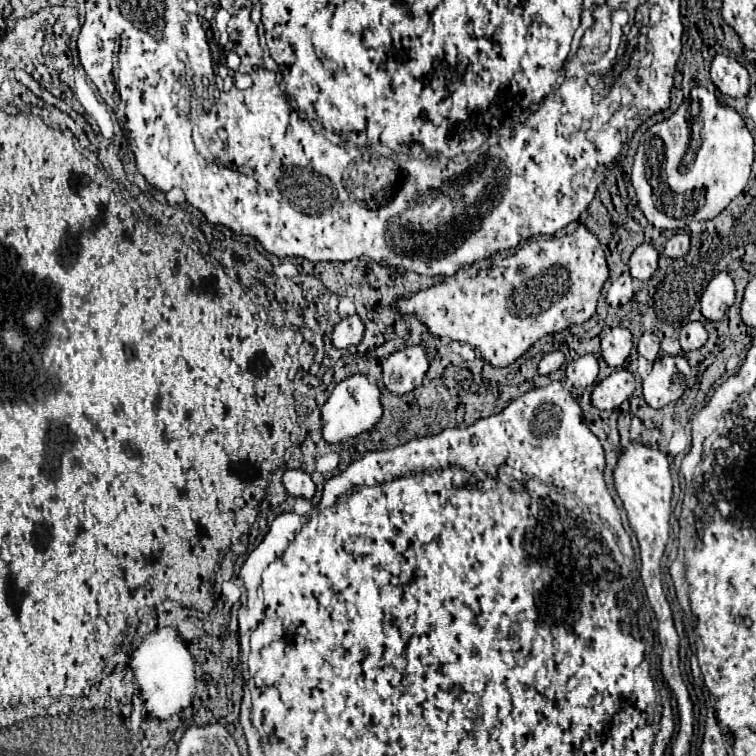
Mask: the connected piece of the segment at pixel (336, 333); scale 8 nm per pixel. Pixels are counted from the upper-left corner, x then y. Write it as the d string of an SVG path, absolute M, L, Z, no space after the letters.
M350 315L342 319L332 331L332 345L336 349L348 349L350 345L358 345L364 335L364 323L358 315Z

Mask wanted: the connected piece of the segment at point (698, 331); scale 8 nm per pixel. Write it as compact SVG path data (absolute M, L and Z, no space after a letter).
M692 321L692 323L684 325L682 331L680 331L682 351L696 351L706 343L706 339L708 339L708 333L706 333L704 325L698 323L698 321Z

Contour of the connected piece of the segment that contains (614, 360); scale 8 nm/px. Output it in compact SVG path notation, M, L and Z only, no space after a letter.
M614 327L602 337L602 359L608 367L622 367L632 349L632 335L624 327Z

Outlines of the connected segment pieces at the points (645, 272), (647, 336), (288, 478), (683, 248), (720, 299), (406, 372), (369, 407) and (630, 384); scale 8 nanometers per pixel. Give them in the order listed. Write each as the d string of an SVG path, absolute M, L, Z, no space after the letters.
M650 243L636 247L636 251L632 253L632 257L628 261L628 267L630 267L630 275L634 279L648 281L654 275L654 271L658 269L658 251Z
M644 333L638 341L638 355L642 355L648 361L654 361L660 349L660 339L654 333Z
M298 469L286 471L284 477L282 477L282 485L284 485L286 493L292 495L292 497L312 499L314 491L316 491L316 485L312 483L310 475L306 471L298 471Z
M676 233L674 237L668 239L664 253L670 259L680 259L688 253L688 249L690 249L690 237L686 233Z
M718 273L700 297L700 307L702 315L708 321L720 321L724 313L730 309L734 303L734 281L730 279L728 273Z
M420 345L404 347L388 357L382 367L382 381L384 387L394 395L406 395L418 385L428 371L426 351Z
M352 375L338 383L330 395L330 399L322 407L322 437L326 443L340 443L348 437L356 437L368 429L372 429L382 417L380 391L376 383L372 383L366 375Z
M614 369L592 391L592 405L598 409L616 409L634 393L634 377L626 369Z

